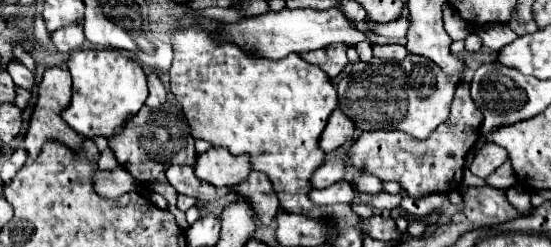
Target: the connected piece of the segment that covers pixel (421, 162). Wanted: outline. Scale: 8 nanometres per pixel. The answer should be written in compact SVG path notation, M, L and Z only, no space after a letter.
M462 83L456 87L448 121L442 123L426 141L418 141L398 131L368 131L352 143L348 151L348 165L376 173L378 177L382 177L382 181L400 183L400 187L414 199L422 199L432 193L452 193L462 185L464 159L478 141L480 123L482 113L470 97L470 85Z

